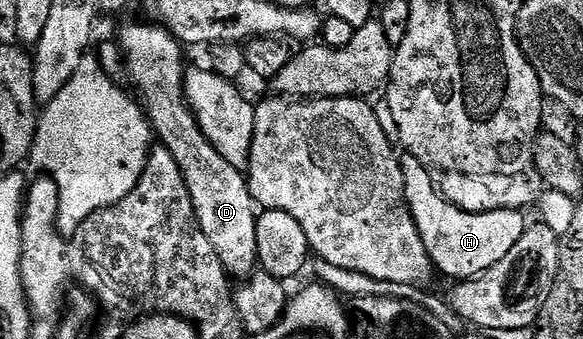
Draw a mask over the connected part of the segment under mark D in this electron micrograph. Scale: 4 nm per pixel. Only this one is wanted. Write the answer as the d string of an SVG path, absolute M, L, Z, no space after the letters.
M150 24L127 25L120 31L117 44L125 62L125 73L127 69L132 83L139 88L142 108L158 144L177 159L177 167L181 167L181 175L193 199L197 223L201 231L205 231L205 239L213 243L213 251L217 251L223 268L231 275L250 274L259 259L255 226L257 209L244 170L229 164L217 147L205 139L195 113L187 103L187 96L183 94L184 46L162 25Z

